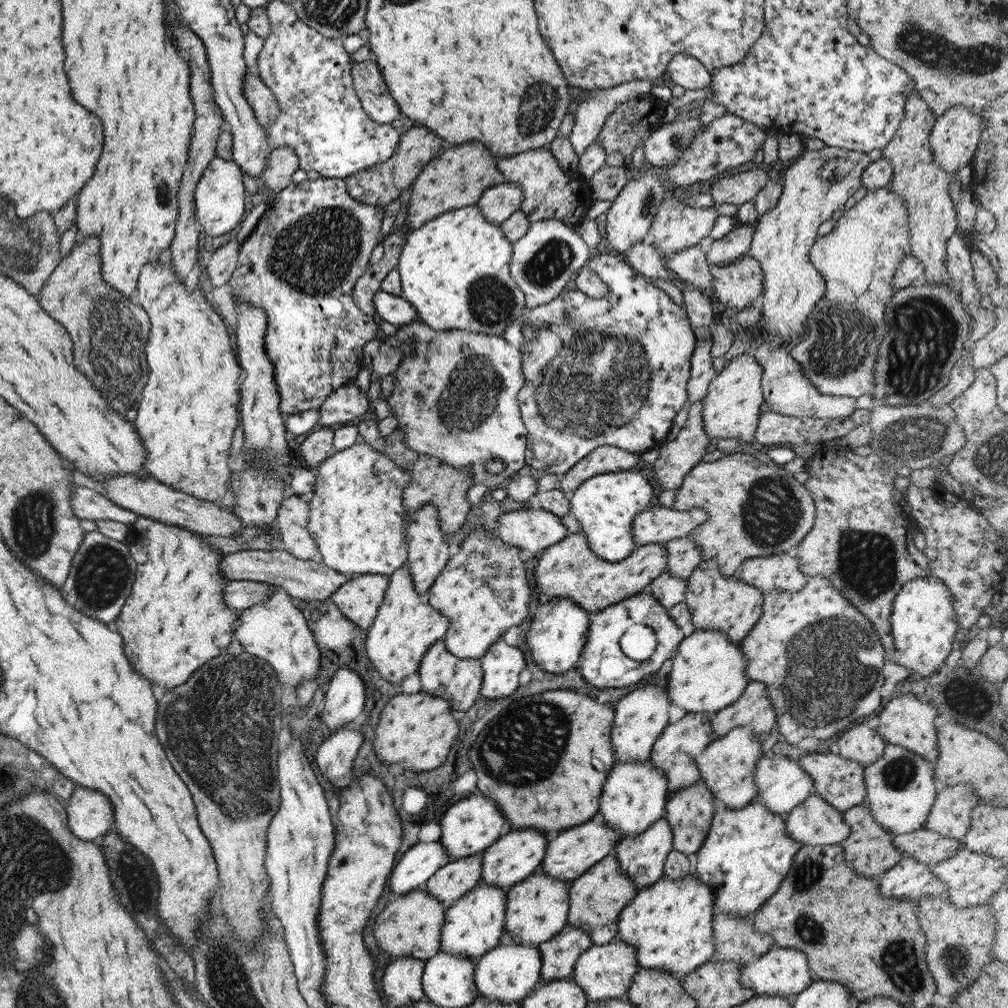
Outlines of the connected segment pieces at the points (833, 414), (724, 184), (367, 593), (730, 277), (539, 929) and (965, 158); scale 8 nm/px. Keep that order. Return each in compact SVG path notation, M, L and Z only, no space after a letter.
M760 341L752 352L753 358L762 368L761 390L764 402L770 410L792 417L841 418L848 417L856 409L855 398L821 394L805 378L801 367L788 353L787 347Z
M750 169L726 177L717 177L710 186L712 202L721 204L742 205L749 202L765 186L769 176L762 169Z
M357 575L347 579L330 599L345 618L365 630L375 618L387 585L385 575Z
M747 252L724 265L709 265L712 289L719 304L741 311L756 303L761 291L763 271Z
M531 873L526 879L507 888L503 914L503 940L519 946L538 947L558 934L567 921L569 882L547 873Z
M953 106L947 109L933 123L928 138L929 146L931 147L934 161L951 176L950 192L954 198L960 193L960 184L956 181L956 172L969 164L973 153L976 151L977 144L980 143L980 136L983 129L983 120L969 109L963 108L963 106Z

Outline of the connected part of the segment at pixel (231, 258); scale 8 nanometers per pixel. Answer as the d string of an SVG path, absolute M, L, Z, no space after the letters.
M232 239L209 252L203 271L211 278L213 286L221 286L231 278L236 267L239 247L239 242Z

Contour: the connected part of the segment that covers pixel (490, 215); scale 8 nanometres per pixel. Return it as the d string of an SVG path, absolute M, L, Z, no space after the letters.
M502 181L485 189L476 205L482 212L483 218L497 226L519 210L523 197L520 184Z

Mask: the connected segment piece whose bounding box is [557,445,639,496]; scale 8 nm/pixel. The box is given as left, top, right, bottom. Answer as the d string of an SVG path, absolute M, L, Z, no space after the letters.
M609 445L591 450L557 482L557 488L569 496L587 478L607 472L623 472L639 463L639 455Z

